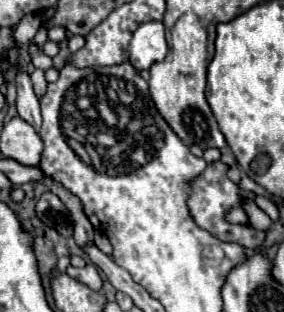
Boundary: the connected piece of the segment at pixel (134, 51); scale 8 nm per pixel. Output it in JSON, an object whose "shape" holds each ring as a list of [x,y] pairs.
{"shape":[[[160,21],[142,23],[128,45],[128,57],[136,71],[150,69],[152,63],[162,61],[168,53],[168,45],[164,39],[164,25]]]}

